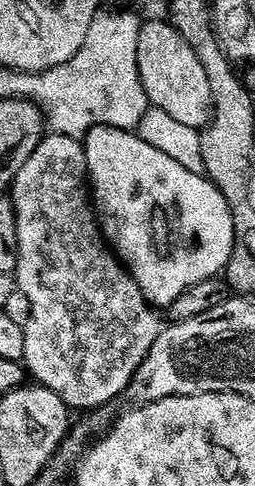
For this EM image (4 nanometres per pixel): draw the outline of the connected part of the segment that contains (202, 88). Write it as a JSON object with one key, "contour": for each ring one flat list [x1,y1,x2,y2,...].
{"contour":[[164,20,142,24,139,31,138,71,152,108,167,111,167,115,171,115,176,123,198,131,210,124,213,101,207,71,203,71,199,55,195,55,187,39,172,24]]}

